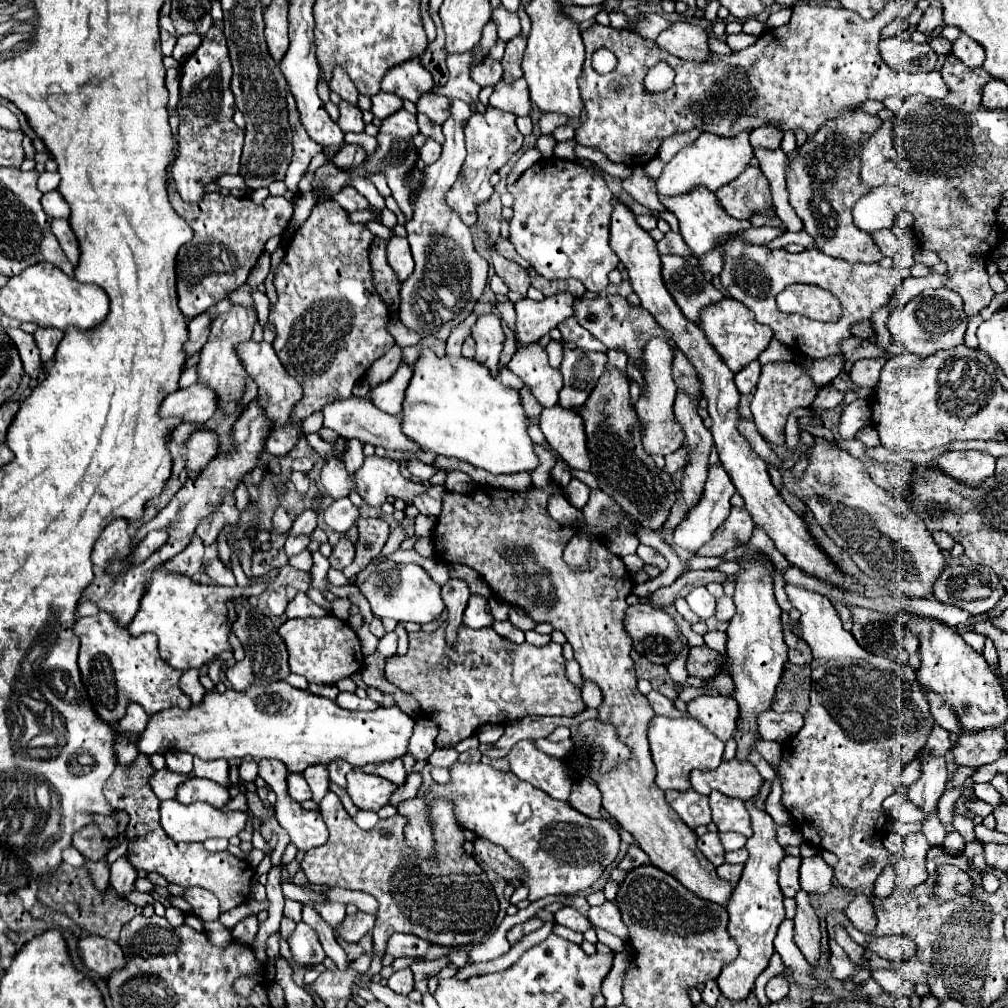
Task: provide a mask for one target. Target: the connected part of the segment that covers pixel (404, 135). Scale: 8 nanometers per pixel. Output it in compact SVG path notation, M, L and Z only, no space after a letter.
M399 109L397 113L389 115L387 119L383 119L381 127L379 127L379 135L377 135L377 141L379 141L379 149L375 151L375 155L369 159L367 165L359 165L355 167L351 173L353 175L359 175L359 177L365 177L365 173L373 173L373 171L383 171L387 175L387 183L389 183L389 189L393 191L393 199L397 201L399 209L403 213L411 211L411 205L407 201L407 187L405 187L405 179L409 175L409 171L413 169L413 165L417 163L417 149L413 147L413 135L419 133L419 127L417 127L417 115L405 111L405 109Z

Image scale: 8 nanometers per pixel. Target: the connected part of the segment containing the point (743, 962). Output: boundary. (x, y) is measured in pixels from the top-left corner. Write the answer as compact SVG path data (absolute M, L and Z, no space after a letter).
M757 797L747 799L745 807L751 815L751 825L753 825L753 837L747 839L745 849L749 851L749 859L745 863L743 875L739 883L735 885L735 891L727 903L727 913L729 913L729 935L737 943L739 955L725 963L721 969L721 975L717 977L719 991L725 999L737 1003L743 1001L755 987L755 979L767 969L773 951L773 939L777 933L779 923L785 919L785 909L783 909L783 895L781 889L777 887L777 865L785 857L785 849L777 843L777 831L775 831L775 821L771 819L769 813L761 811L755 805Z

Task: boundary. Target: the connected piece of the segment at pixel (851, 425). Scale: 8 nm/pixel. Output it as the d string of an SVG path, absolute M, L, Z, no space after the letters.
M857 399L853 401L841 415L841 421L839 421L839 435L847 441L855 439L857 431L871 425L871 419L869 419L869 403L863 401L863 399Z

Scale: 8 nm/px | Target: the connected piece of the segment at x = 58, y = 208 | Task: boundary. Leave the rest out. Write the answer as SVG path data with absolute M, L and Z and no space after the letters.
M49 191L43 195L41 199L41 205L43 205L43 211L49 215L49 217L69 217L69 205L67 201L61 197L59 191Z

